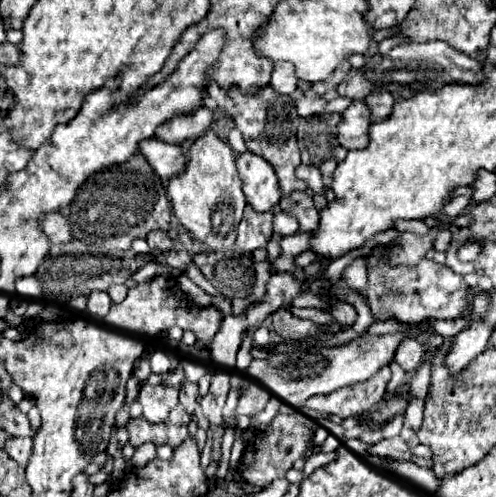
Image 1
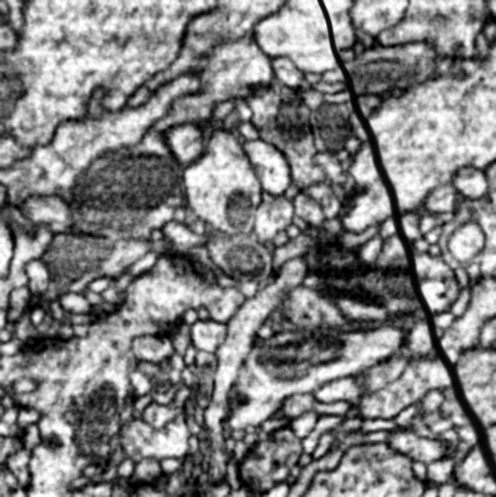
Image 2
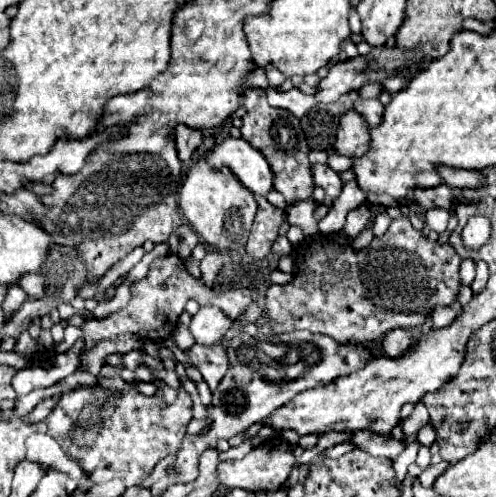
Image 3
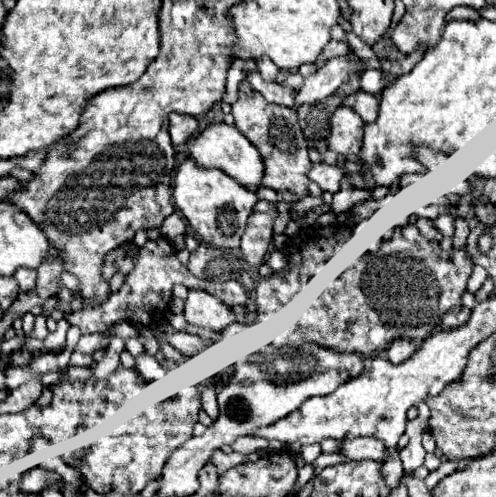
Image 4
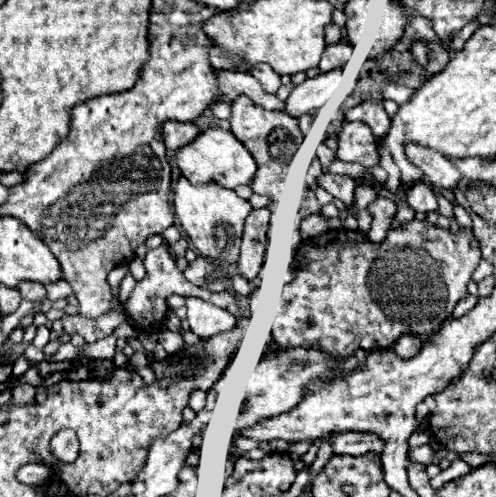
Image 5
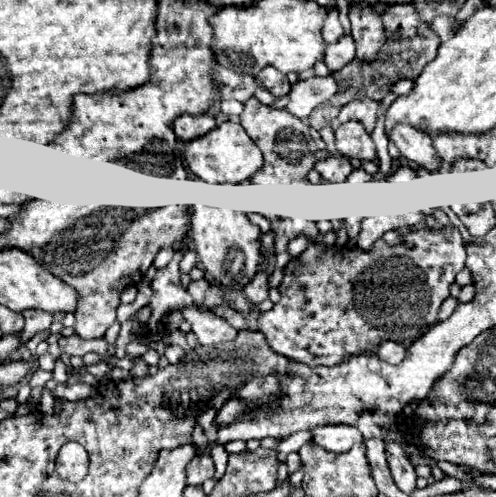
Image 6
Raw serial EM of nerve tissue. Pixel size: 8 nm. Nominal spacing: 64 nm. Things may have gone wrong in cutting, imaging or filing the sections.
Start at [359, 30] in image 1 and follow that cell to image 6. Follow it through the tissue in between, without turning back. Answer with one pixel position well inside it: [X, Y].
[282, 31]

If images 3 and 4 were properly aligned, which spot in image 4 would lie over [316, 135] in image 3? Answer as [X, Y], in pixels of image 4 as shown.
[312, 129]

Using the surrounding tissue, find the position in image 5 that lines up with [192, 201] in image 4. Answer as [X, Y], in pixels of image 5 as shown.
[188, 209]

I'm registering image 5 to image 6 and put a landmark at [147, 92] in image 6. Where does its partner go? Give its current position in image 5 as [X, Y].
[132, 102]

